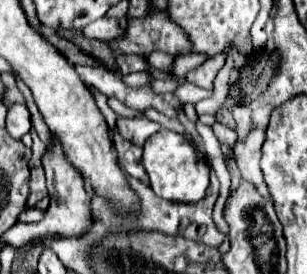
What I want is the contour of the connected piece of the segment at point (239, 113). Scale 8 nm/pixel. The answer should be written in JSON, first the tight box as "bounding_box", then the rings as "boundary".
{"bounding_box":[233,105,251,137],"boundary":[[[235,105],[233,117],[237,121],[237,137],[245,137],[249,133],[249,125],[251,125],[251,109],[245,105]]]}

